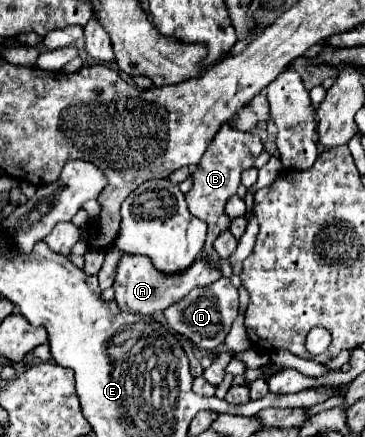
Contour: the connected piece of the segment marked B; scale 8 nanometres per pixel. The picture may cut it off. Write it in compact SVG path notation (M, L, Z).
M224 123L218 131L218 135L214 137L214 141L210 143L208 151L204 153L202 161L198 163L198 167L192 171L192 189L186 195L186 203L190 207L190 213L202 221L208 223L208 239L204 245L204 251L216 261L218 253L212 249L214 239L226 231L230 227L230 219L224 211L224 205L228 201L228 197L232 197L240 185L240 173L244 169L254 167L254 159L262 153L262 141L258 135L254 133L244 133L238 131L234 127L230 127L228 123Z

